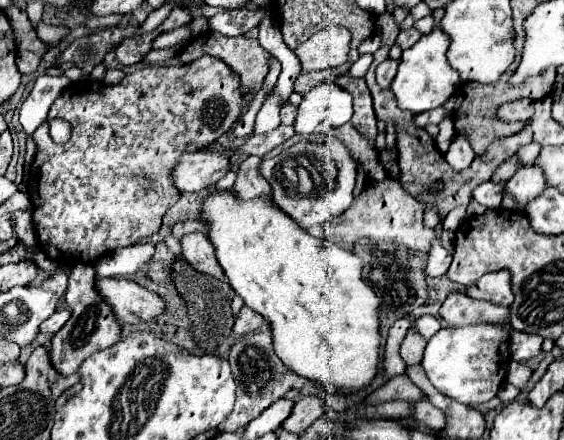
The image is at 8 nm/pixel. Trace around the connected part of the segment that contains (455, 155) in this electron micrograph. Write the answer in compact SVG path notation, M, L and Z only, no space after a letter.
M456 135L451 146L449 146L449 150L447 150L447 154L445 154L445 160L449 162L449 166L453 170L461 172L461 170L471 166L473 158L475 158L475 152L471 150L468 140L461 135Z

